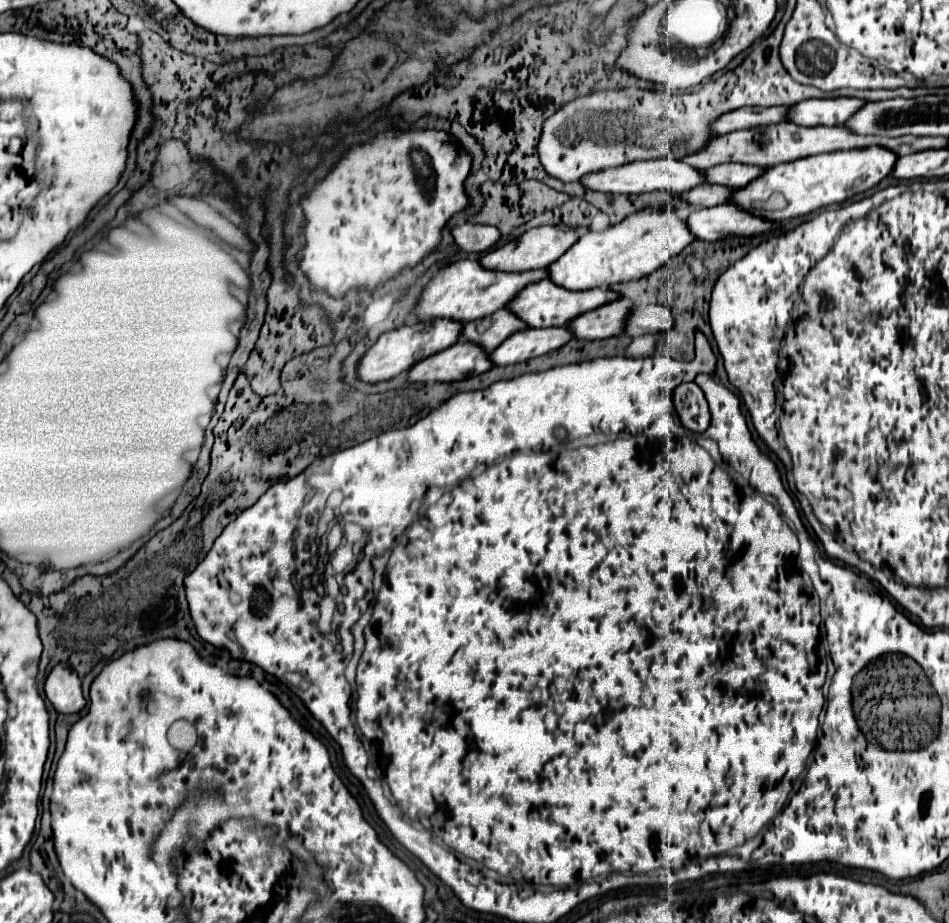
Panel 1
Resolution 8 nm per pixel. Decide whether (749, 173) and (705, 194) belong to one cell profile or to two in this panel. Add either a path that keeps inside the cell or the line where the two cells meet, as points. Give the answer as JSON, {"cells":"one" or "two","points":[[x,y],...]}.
{"cells":"two","points":[[707,184],[720,184],[728,187],[733,187],[737,190]]}

